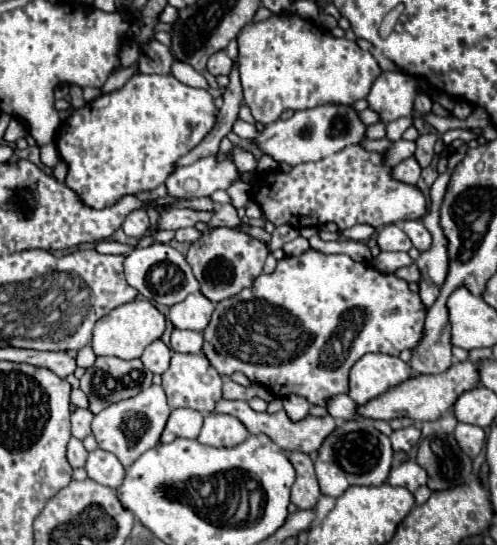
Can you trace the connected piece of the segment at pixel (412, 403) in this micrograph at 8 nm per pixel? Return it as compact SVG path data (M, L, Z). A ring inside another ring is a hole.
M463 361L451 365L445 373L439 375L417 375L401 385L389 389L385 395L369 401L367 405L359 407L359 413L369 419L395 419L395 417L409 417L417 423L421 421L437 421L443 413L451 411L451 405L465 393L479 387L479 365L473 361Z

